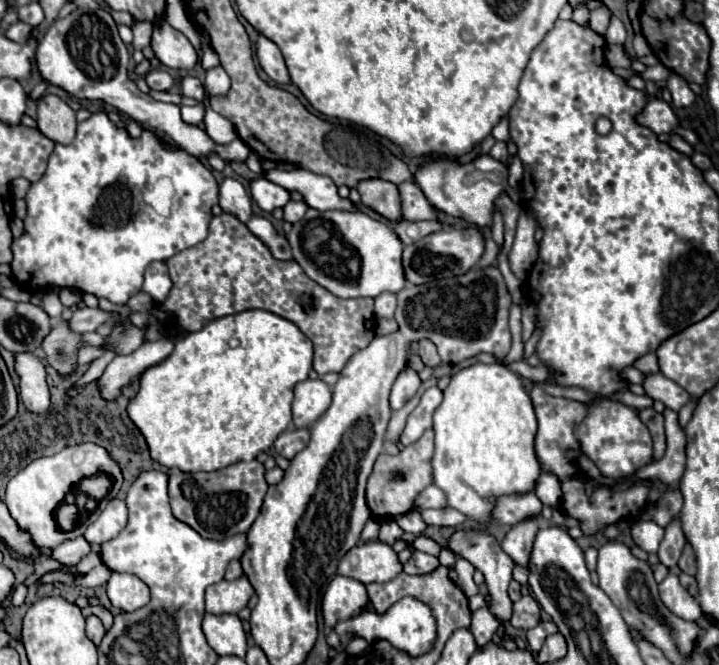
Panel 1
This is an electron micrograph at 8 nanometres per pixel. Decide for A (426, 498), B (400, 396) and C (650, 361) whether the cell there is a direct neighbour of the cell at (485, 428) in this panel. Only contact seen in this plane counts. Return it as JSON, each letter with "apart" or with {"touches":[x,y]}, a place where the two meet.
{"A":{"touches":[442,492]},"B":"apart","C":"apart"}

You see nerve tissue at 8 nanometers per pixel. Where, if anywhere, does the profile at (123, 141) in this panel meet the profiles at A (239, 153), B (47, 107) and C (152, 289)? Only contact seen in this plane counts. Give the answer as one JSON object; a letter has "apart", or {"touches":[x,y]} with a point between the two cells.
{"A":{"touches":[187,152]},"B":{"touches":[72,139]},"C":{"touches":[145,270]}}

